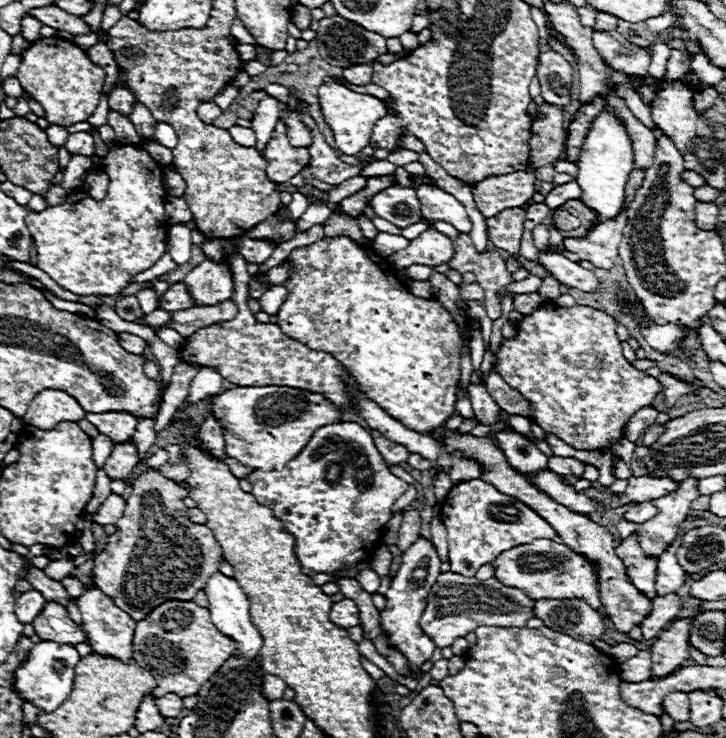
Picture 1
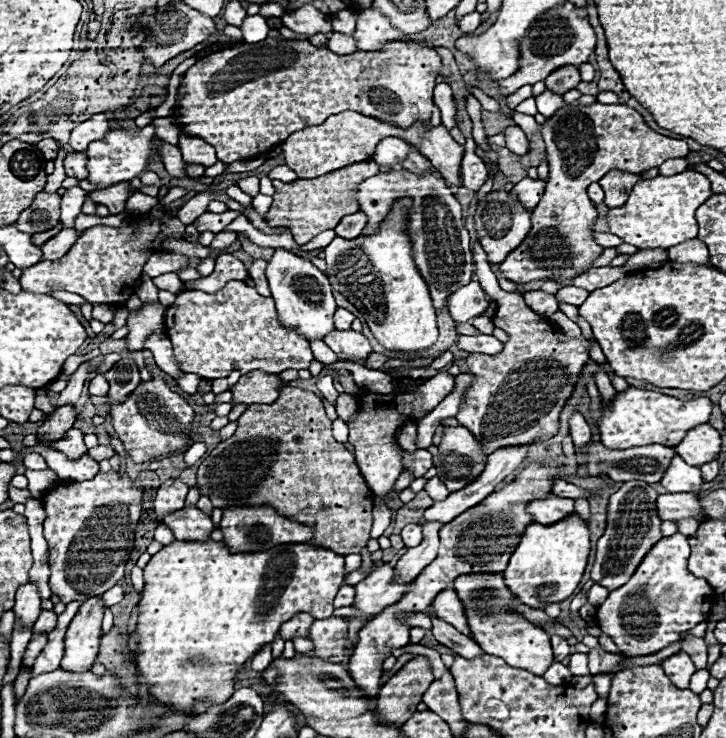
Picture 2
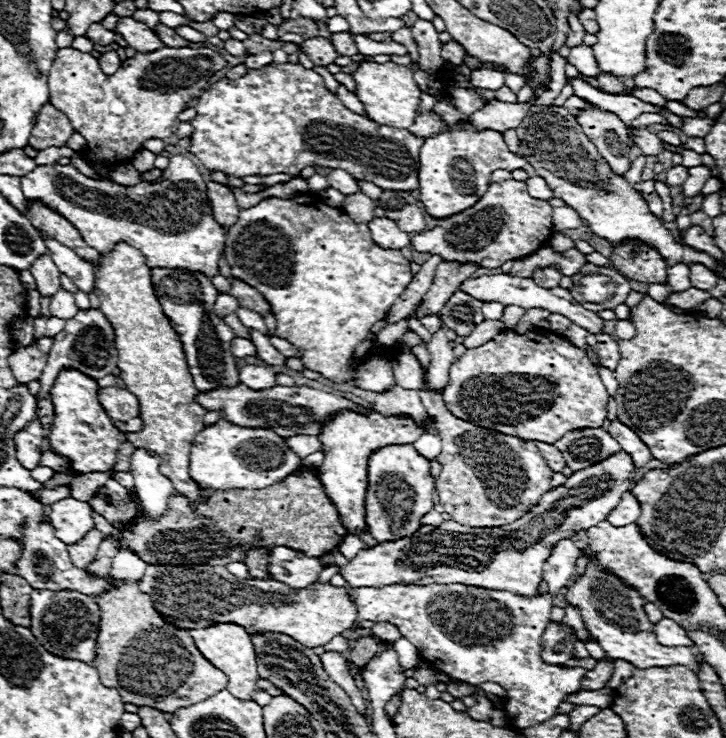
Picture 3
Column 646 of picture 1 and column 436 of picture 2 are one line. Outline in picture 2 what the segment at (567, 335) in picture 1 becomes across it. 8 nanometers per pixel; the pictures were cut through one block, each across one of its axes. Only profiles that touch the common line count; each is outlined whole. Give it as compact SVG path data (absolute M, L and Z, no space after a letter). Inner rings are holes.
M440 372L434 378L430 378L426 384L420 384L416 394L392 392L388 396L380 396L374 392L364 392L360 396L358 414L352 422L348 422L348 428L350 428L348 442L354 446L358 468L368 488L374 494L386 494L402 472L402 462L400 462L402 452L394 446L396 430L402 428L402 424L412 418L420 420L422 416L426 416L430 410L434 410L434 406L438 406L438 402L442 402L442 398L446 398L452 392L452 388L454 388L454 376L450 376L448 372Z

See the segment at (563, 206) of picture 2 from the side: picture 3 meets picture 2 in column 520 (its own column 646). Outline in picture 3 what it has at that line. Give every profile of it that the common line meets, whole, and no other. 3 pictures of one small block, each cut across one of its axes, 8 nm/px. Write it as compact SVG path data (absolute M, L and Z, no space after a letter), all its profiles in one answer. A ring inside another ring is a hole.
M628 240L614 246L610 260L610 268L620 272L630 280L638 280L644 284L666 282L666 262L652 246L640 240Z

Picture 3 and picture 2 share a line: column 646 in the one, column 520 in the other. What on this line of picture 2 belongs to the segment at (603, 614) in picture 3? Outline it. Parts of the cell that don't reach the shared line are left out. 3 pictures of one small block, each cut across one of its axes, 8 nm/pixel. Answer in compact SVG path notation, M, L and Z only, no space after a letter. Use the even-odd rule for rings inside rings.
M502 574L460 576L454 582L454 590L458 592L464 604L464 612L466 612L470 630L472 630L472 638L478 642L482 652L498 654L498 658L504 658L506 664L518 666L522 670L530 670L536 676L542 676L554 664L550 636L542 628L506 610L508 604L516 600L516 596L506 588Z

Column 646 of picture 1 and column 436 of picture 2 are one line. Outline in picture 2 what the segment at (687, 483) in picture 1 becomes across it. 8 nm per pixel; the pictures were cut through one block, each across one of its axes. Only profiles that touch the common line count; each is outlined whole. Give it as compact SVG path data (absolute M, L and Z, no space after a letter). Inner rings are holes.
M424 522L422 524L422 542L406 550L406 554L396 562L396 584L406 584L418 578L418 574L436 558L438 552L438 530L442 528L442 522Z

